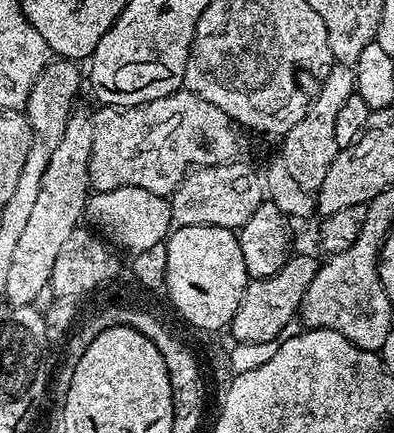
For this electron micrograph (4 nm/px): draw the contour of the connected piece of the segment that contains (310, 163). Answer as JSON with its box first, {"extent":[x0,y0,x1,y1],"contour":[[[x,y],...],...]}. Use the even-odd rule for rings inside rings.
{"extent":[281,63,355,194],"contour":[[[336,63],[329,70],[321,90],[311,101],[311,107],[307,109],[305,118],[293,126],[281,137],[283,144],[283,156],[281,163],[285,170],[293,177],[293,182],[302,192],[308,194],[318,193],[321,182],[325,182],[325,174],[329,174],[329,166],[335,160],[336,147],[333,138],[333,122],[337,122],[337,110],[345,106],[345,102],[355,92],[355,74],[350,67]]]}

